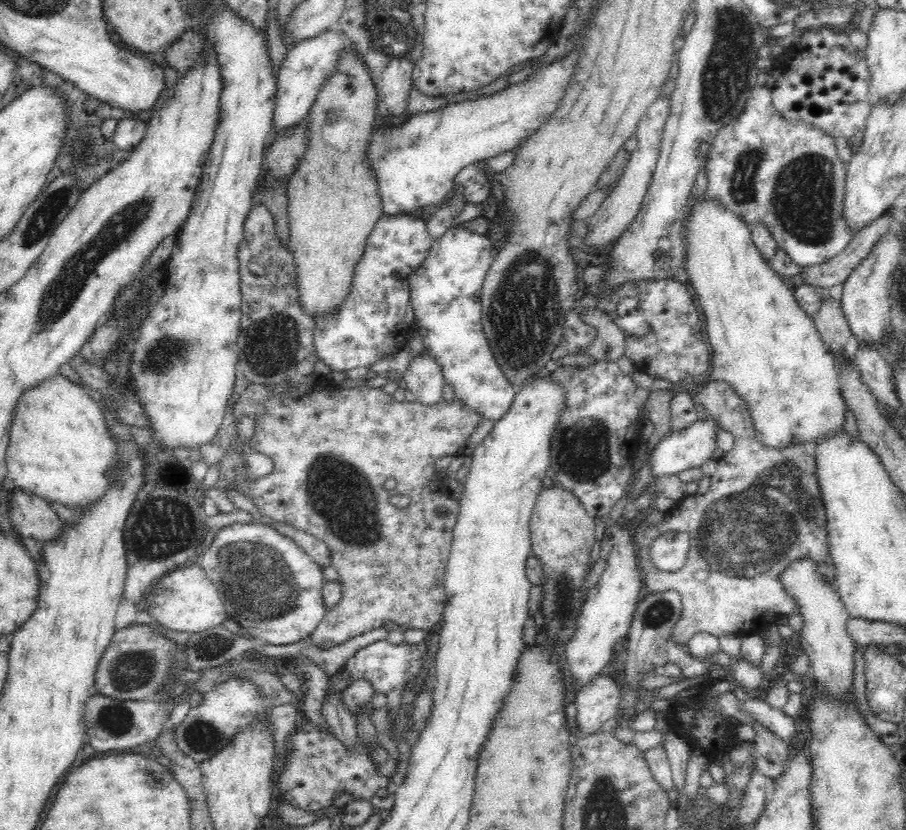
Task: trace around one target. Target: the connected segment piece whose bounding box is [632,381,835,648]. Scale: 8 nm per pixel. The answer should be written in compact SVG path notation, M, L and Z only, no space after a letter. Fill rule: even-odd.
M706 381L697 387L697 394L693 398L694 405L698 410L699 418L704 418L704 416L712 416L723 430L730 432L734 437L734 447L723 453L721 458L717 461L717 469L711 477L711 486L706 494L695 494L692 496L685 496L664 514L663 521L656 526L649 526L645 520L643 522L633 523L632 538L635 543L635 548L637 549L638 566L641 570L643 577L644 591L652 592L657 595L658 598L663 598L667 590L674 589L679 592L682 597L683 611L682 616L678 619L678 622L672 628L671 641L677 643L680 647L685 648L685 645L690 641L690 638L696 632L708 632L708 634L713 634L716 637L724 636L724 634L732 634L736 632L756 632L760 628L764 628L766 624L775 624L774 620L780 617L792 613L796 613L796 606L793 606L792 598L786 594L782 583L778 576L782 570L792 562L792 560L798 560L802 556L806 556L814 560L817 564L818 574L824 576L829 580L834 586L832 578L834 578L834 563L830 558L830 553L828 552L828 543L826 542L826 532L825 532L825 510L823 509L821 495L818 490L818 479L816 479L816 467L814 466L814 457L806 453L806 443L797 443L789 445L788 447L770 447L768 445L762 444L758 441L756 437L756 429L754 429L754 420L752 420L752 415L748 411L748 405L744 403L744 400L734 391L731 384L725 381ZM668 530L676 530L678 532L686 532L689 536L689 553L687 559L685 560L685 565L676 572L664 572L654 570L652 566L652 561L650 561L650 544L654 538L658 538L662 532L668 532Z

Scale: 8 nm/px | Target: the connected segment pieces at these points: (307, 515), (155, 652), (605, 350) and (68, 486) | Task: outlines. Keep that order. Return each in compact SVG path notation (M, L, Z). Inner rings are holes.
M314 374L311 381L304 383L301 386L292 386L288 390L273 394L273 385L276 384L256 384L249 383L248 394L242 394L240 400L236 402L235 416L238 420L241 417L246 417L246 414L250 414L250 408L256 408L258 404L268 404L266 408L266 416L262 418L264 422L260 424L260 428L256 430L282 430L284 426L284 432L254 432L251 437L248 446L250 449L258 453L269 456L273 462L272 471L269 474L256 477L254 479L248 476L246 472L246 460L244 459L243 442L238 438L232 442L229 449L234 451L240 451L240 464L234 464L231 469L231 475L227 480L228 490L235 490L244 495L250 500L250 503L258 509L260 513L274 520L290 524L295 529L302 530L307 535L318 537L318 540L324 541L328 549L330 549L331 566L337 570L340 583L342 585L342 598L332 610L329 610L322 620L318 622L318 626L314 628L309 639L311 642L322 650L332 648L334 646L343 644L350 640L350 638L356 638L359 634L364 634L369 630L380 628L384 622L395 622L396 627L398 625L406 624L408 628L420 628L428 632L430 628L440 622L445 611L445 604L447 601L446 591L444 588L444 575L445 568L449 559L451 551L451 544L453 543L453 530L458 520L458 513L460 512L460 502L451 495L451 491L448 487L447 481L444 480L438 470L435 468L435 462L441 456L453 455L459 449L462 450L464 444L470 438L477 426L480 424L482 417L476 413L476 411L469 410L460 400L456 399L452 404L448 402L440 402L436 406L425 406L420 402L396 402L392 396L385 394L381 388L370 388L365 383L358 384L356 387L343 387L338 388L337 385L330 382L326 376ZM388 478L393 478L396 481L396 487L391 490L384 489L384 482ZM394 495L408 495L410 497L410 505L407 508L395 508L390 504L389 500ZM437 507L444 509L445 515L436 515Z
M133 624L115 629L110 645L102 653L95 676L100 694L120 701L144 701L155 698L175 671L178 645L165 634L152 630L148 624Z
M601 308L580 310L580 317L597 332L597 337L585 350L585 354L594 356L600 362L616 363L623 355L624 335L612 317Z
M58 374L24 392L15 406L13 417L14 424L10 428L5 458L6 481L48 504L60 503L74 513L90 512L102 500L102 496L106 496L109 486L117 481L118 440L110 433L100 406L88 396L82 386L77 386Z

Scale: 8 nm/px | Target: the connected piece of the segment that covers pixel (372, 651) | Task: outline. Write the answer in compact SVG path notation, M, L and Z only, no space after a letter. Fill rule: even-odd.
M385 639L378 640L369 646L359 648L342 664L345 674L348 674L348 684L355 680L365 680L371 685L374 694L387 696L394 689L409 688L424 664L427 647L424 641L419 644L390 644Z

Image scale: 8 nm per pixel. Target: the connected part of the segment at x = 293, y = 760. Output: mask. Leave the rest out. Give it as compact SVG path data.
M310 720L299 722L291 739L291 755L288 754L281 765L276 788L280 790L281 798L296 808L316 812L320 808L330 806L332 800L336 799L336 792L349 792L354 802L366 803L379 788L388 784L389 779L380 775L362 746L348 754L332 731L322 731Z

